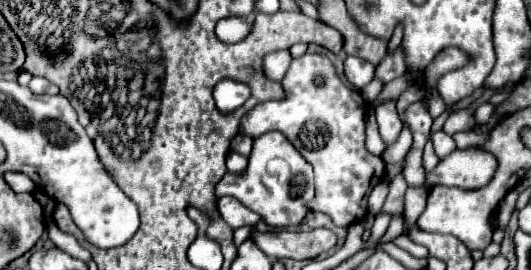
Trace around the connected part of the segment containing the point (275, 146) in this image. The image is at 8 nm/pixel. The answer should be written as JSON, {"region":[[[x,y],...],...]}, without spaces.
{"region":[[[278,131],[264,133],[254,139],[246,171],[226,173],[216,185],[216,197],[236,197],[270,227],[300,225],[308,213],[308,201],[314,199],[314,173],[310,163],[294,149],[294,145]]]}

